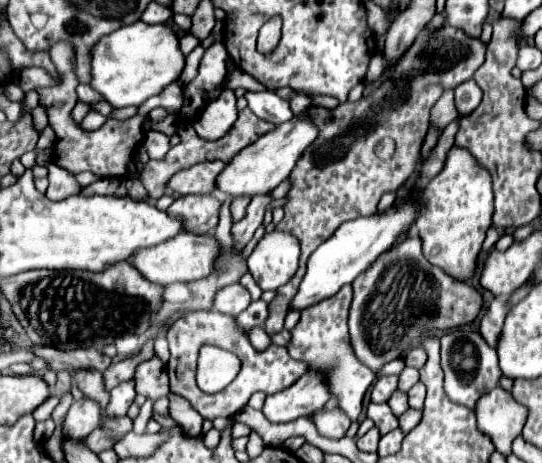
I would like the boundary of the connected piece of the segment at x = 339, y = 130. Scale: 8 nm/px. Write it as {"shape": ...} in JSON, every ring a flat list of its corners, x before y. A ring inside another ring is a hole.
{"shape":[[446,24,444,32,430,36,430,40,422,40,420,34,400,64,384,70,384,74,364,90,358,102,344,102,336,108,314,108,314,120,318,120,322,132,306,150,306,156,298,160,298,168,290,174,290,202,284,206,286,214,276,226,276,230,290,232,302,244,300,268,286,286,278,288,278,294,272,300,274,312,270,312,270,320,264,328,268,336,284,330,286,304,290,302,290,296,298,292,308,256,326,242,340,224,374,214,382,194,396,192,410,178,420,160,420,144,426,136,430,108,440,98,442,90,454,88,474,76,484,64,484,52,480,40,470,40,462,30,454,30],[384,138,396,142,390,160,380,160,374,152]]}

